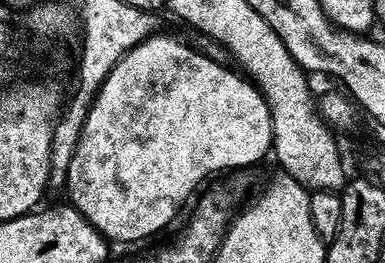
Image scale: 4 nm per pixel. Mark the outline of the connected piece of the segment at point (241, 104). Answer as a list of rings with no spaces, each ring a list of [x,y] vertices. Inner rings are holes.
[[[156,34],[133,46],[133,50],[124,54],[117,62],[117,66],[113,66],[113,70],[103,79],[99,93],[91,101],[91,108],[83,123],[79,141],[73,150],[73,162],[69,162],[67,167],[65,193],[67,192],[66,199],[71,207],[77,209],[107,241],[115,243],[116,240],[119,244],[131,244],[134,240],[143,240],[146,236],[161,231],[178,214],[179,207],[187,199],[190,201],[196,195],[195,187],[202,180],[207,180],[214,172],[223,172],[226,168],[247,168],[272,151],[273,126],[266,98],[250,79],[244,78],[238,71],[230,72],[229,69],[230,67],[219,64],[208,53],[198,52],[197,49],[192,48],[186,39],[178,40],[175,36]]]

